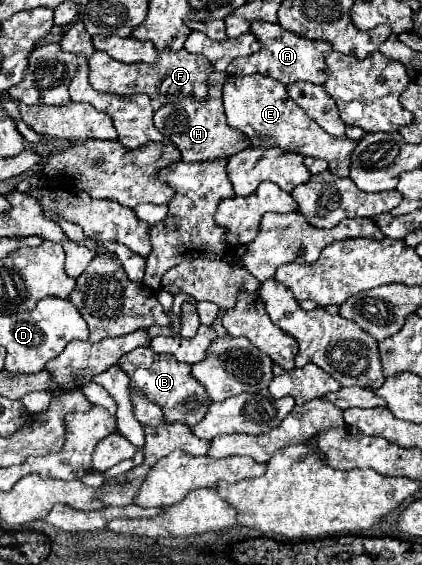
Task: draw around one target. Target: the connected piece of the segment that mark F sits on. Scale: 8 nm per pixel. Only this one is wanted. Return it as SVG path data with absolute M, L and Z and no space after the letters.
M163 49L157 53L159 53L157 67L149 67L145 63L133 63L133 65L121 63L101 51L95 51L89 57L89 67L91 67L89 81L97 91L115 93L115 95L145 93L159 105L177 103L177 99L185 99L185 97L195 97L197 101L207 99L207 79L213 73L213 65L209 63L209 59L205 59L203 55L187 53L185 49L179 51Z

